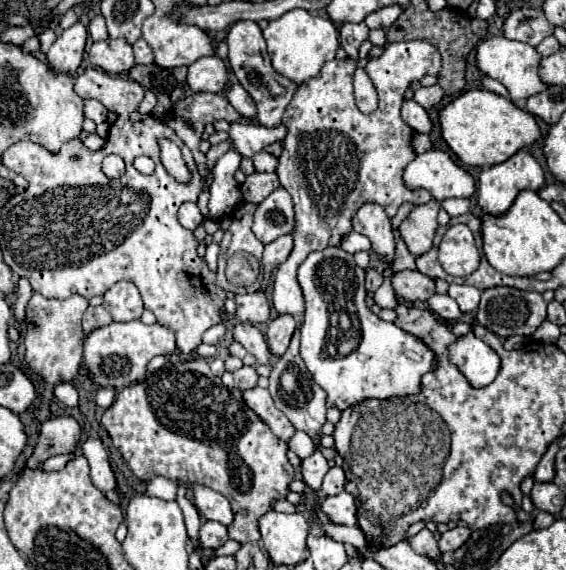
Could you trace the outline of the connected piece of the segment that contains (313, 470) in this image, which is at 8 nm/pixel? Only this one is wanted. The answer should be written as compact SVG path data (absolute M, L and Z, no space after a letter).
M315 449L313 455L309 455L307 459L301 461L301 473L303 473L303 481L313 489L317 491L323 483L323 477L325 473L329 471L329 463L327 459L323 457L323 453L319 449Z

